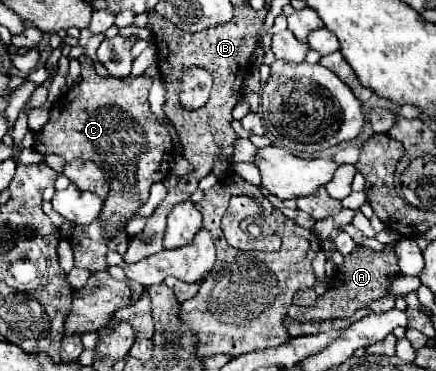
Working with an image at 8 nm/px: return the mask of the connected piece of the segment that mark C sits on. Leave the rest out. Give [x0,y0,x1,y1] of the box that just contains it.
[35,56,171,232]

